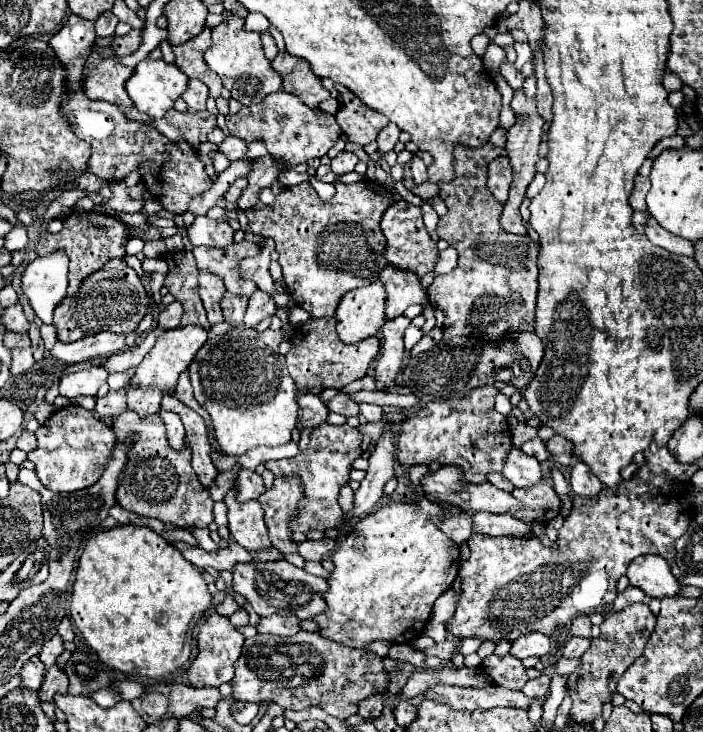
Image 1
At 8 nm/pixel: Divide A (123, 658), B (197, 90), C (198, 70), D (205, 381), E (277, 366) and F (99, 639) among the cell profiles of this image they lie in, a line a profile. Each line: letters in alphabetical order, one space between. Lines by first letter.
A F
B
C
D E

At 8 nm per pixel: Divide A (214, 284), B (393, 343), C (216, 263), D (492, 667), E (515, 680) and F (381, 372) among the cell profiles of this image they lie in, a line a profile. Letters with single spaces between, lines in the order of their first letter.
A
B F
C
D E

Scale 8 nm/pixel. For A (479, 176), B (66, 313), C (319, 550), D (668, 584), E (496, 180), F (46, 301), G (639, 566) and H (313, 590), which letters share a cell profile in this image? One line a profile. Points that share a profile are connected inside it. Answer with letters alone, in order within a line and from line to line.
A
B
C
D G
E
F
H

